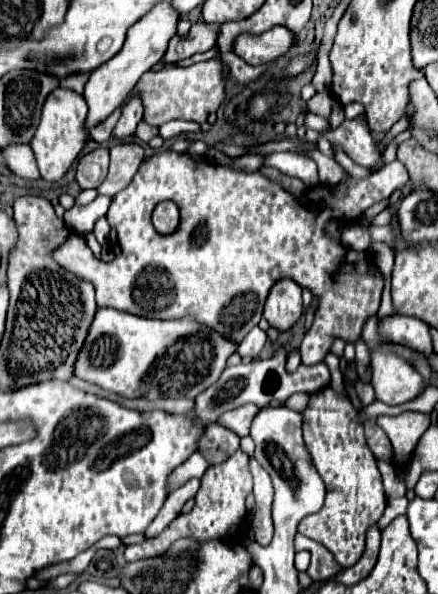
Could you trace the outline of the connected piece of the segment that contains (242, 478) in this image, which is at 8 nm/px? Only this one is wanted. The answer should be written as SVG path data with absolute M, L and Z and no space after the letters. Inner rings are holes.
M239 449L227 461L221 465L209 467L207 473L201 477L201 493L195 497L195 507L187 515L179 515L161 535L153 539L145 539L141 543L133 543L125 547L125 559L127 561L139 561L149 559L165 553L169 545L181 537L193 537L197 541L209 541L209 539L227 539L231 529L245 525L245 497L251 493L251 471L247 465L247 455ZM207 487L207 489L205 489ZM207 491L207 493L203 493ZM209 497L211 499L209 499Z

